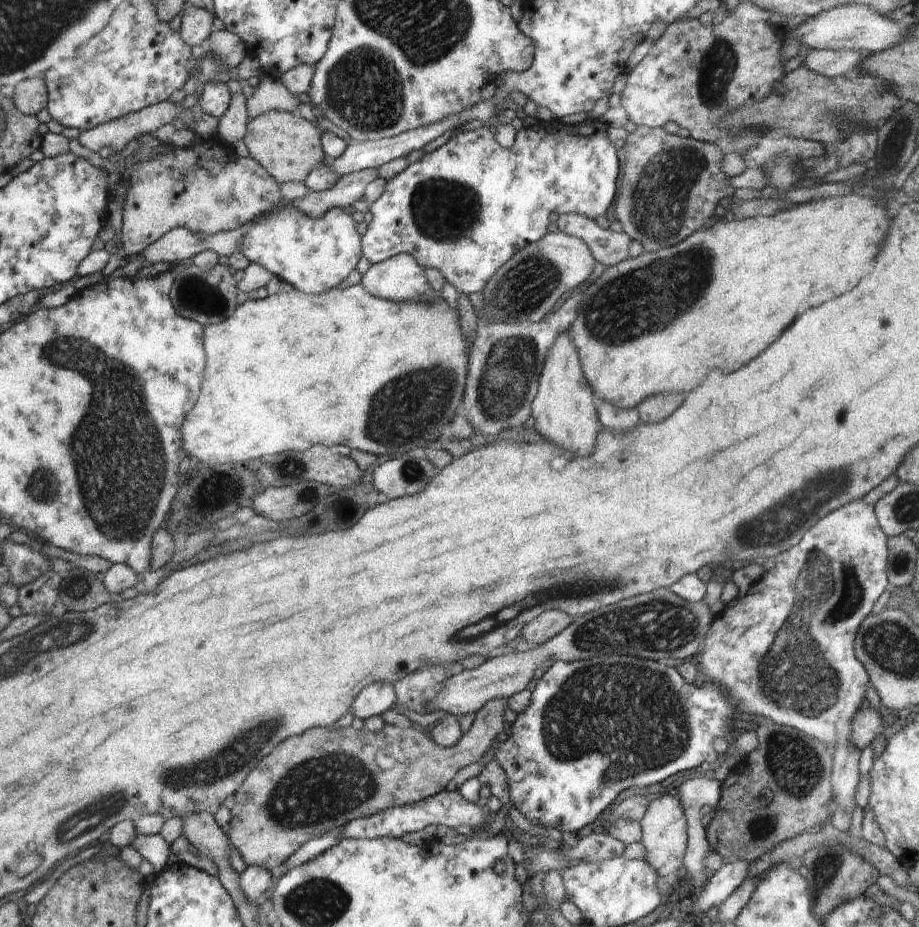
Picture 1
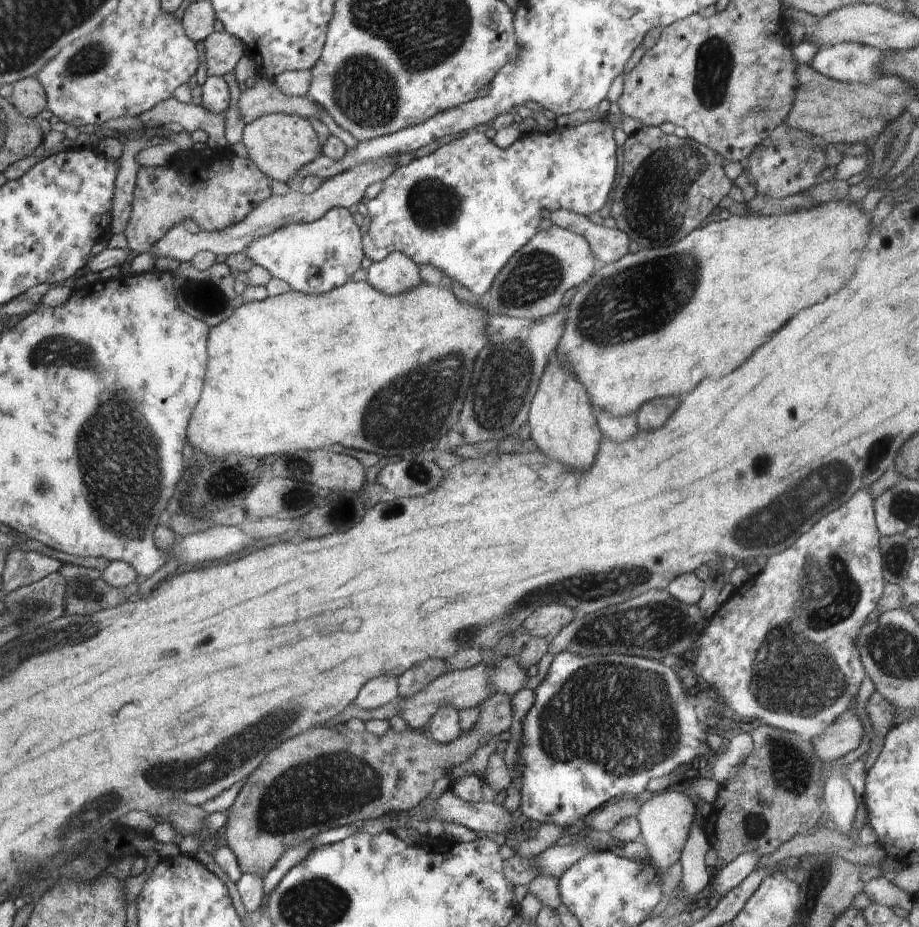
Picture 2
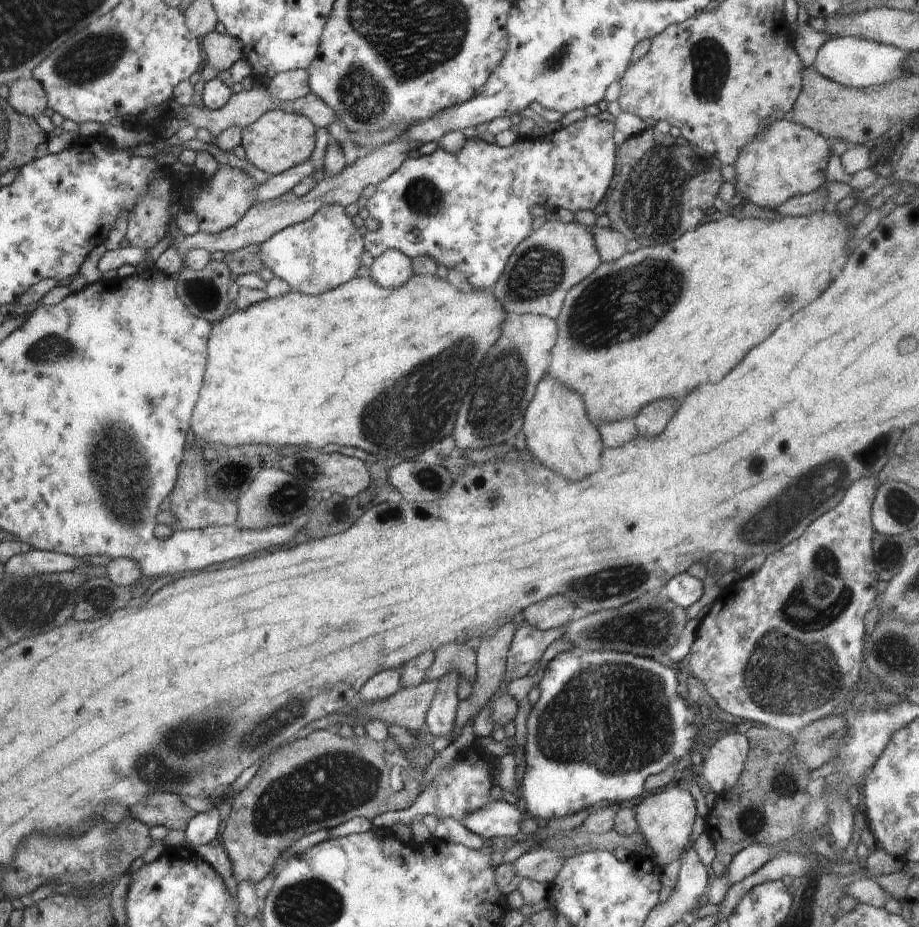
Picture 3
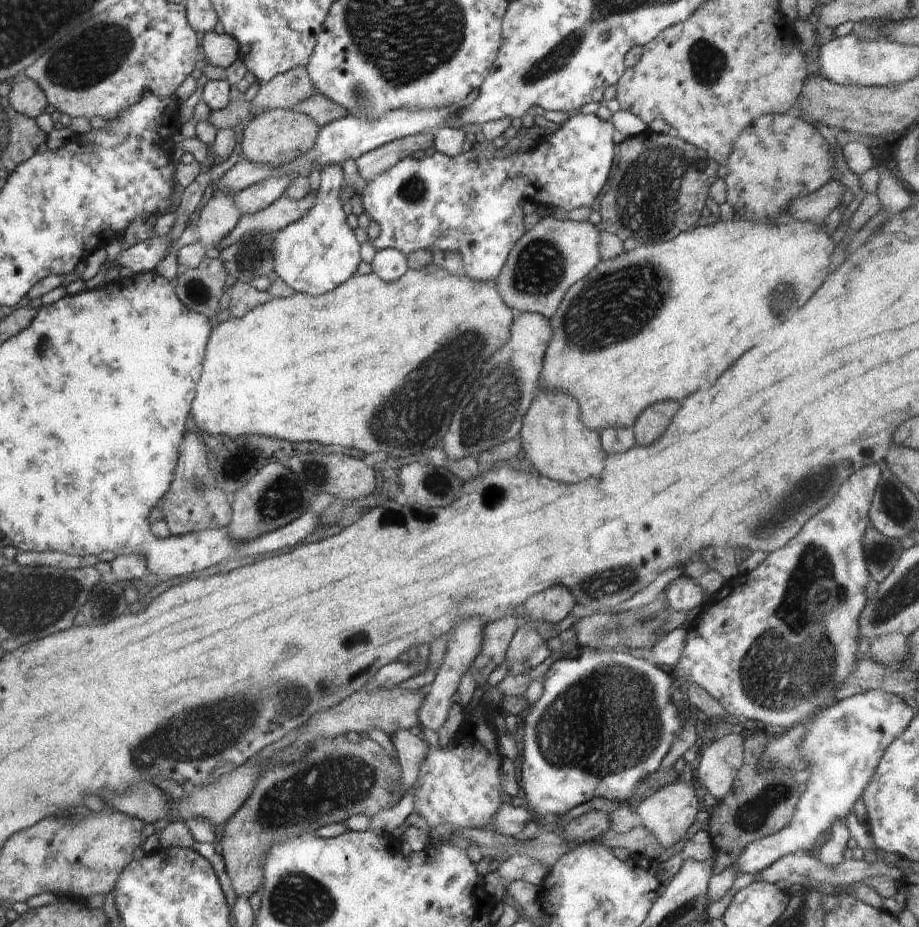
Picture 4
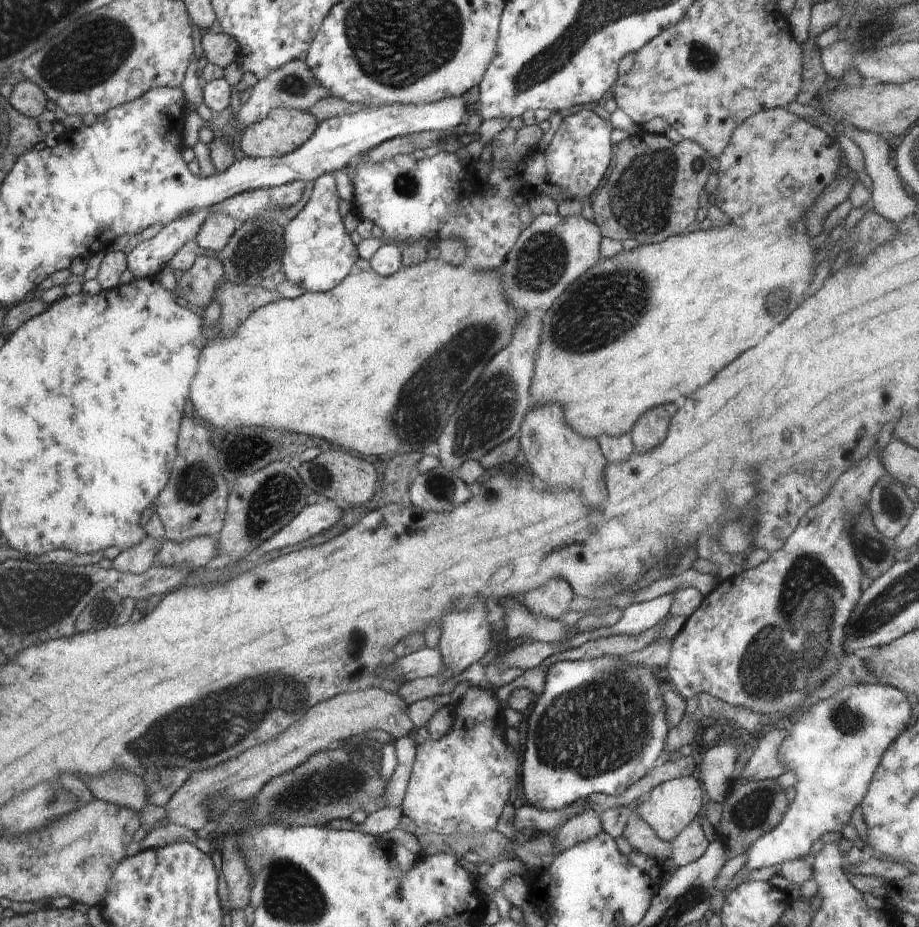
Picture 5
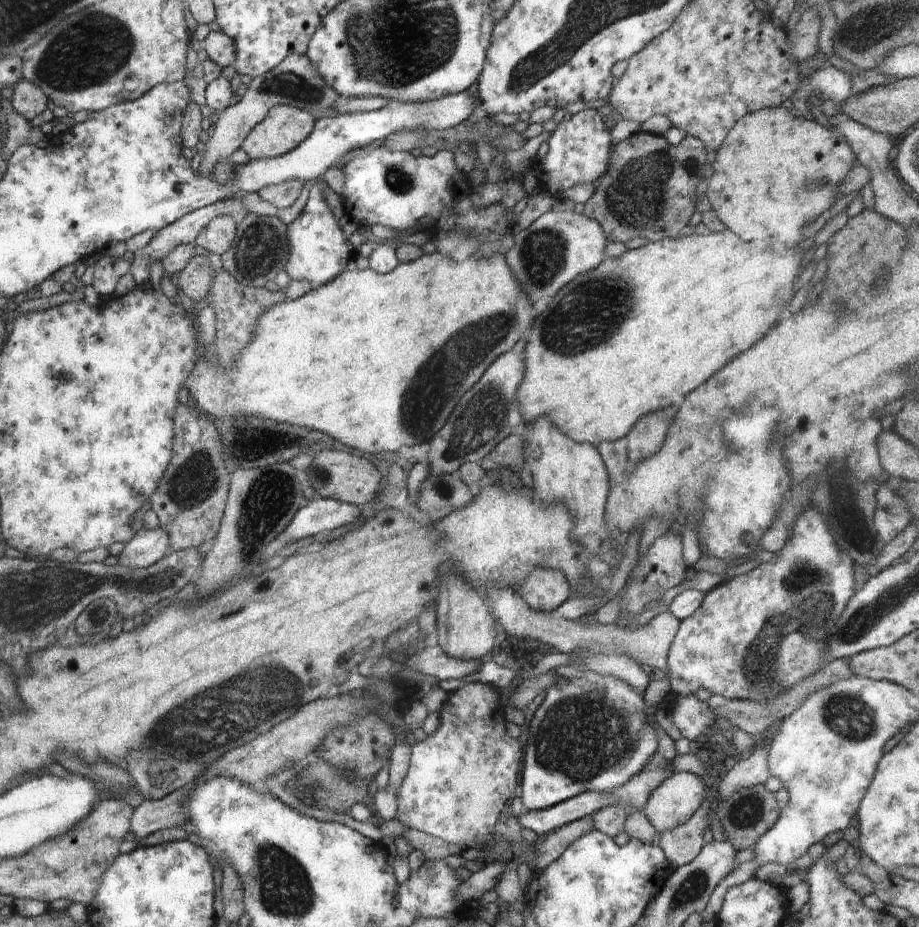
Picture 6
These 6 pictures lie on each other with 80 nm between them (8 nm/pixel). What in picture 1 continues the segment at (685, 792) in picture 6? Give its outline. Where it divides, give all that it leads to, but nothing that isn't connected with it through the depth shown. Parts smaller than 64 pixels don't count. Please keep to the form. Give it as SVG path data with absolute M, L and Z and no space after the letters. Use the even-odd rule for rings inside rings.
M675 794L650 801L644 812L641 825L641 844L646 850L645 862L648 862L659 876L666 876L675 882L676 872L682 868L682 856L686 853L688 820L684 814L684 806Z

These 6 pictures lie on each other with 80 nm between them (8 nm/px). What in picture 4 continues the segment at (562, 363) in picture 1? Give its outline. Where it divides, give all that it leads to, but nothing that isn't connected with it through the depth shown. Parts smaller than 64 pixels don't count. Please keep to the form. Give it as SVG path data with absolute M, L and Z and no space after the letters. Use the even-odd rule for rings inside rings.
M540 390L524 416L518 438L526 451L527 465L558 482L585 482L604 470L606 456L598 431L587 428L578 418L578 402L558 391Z

